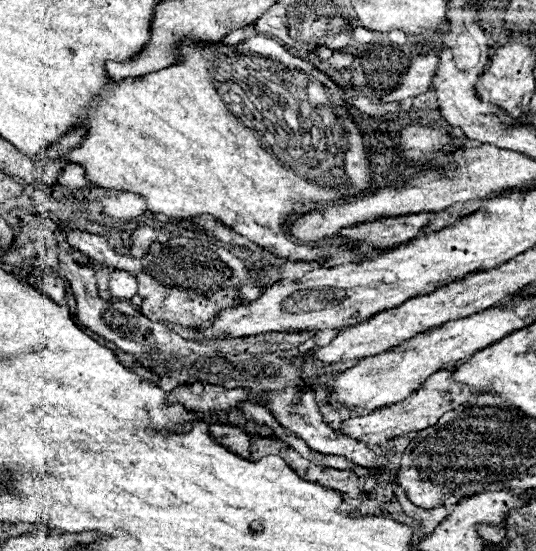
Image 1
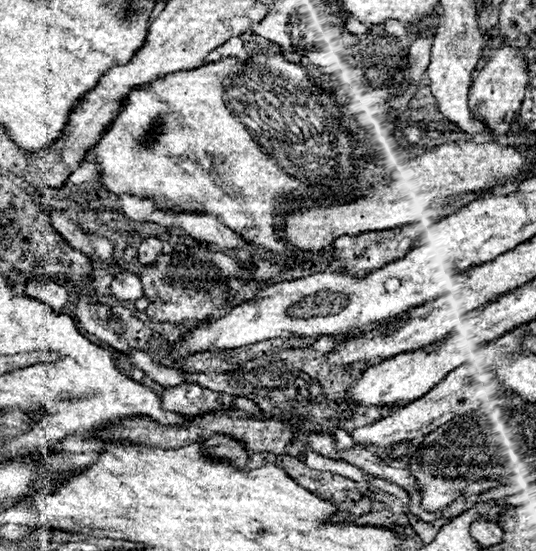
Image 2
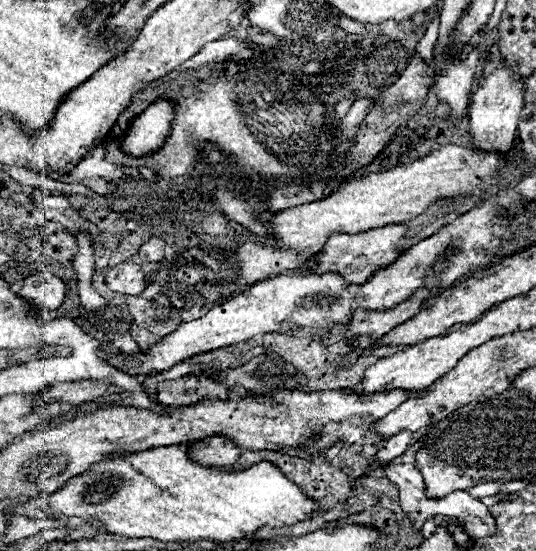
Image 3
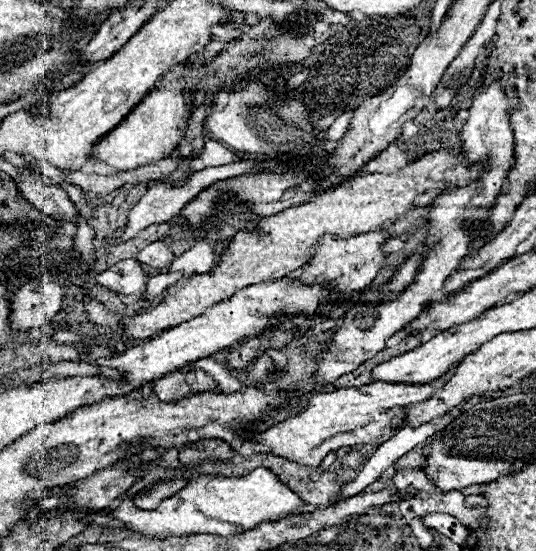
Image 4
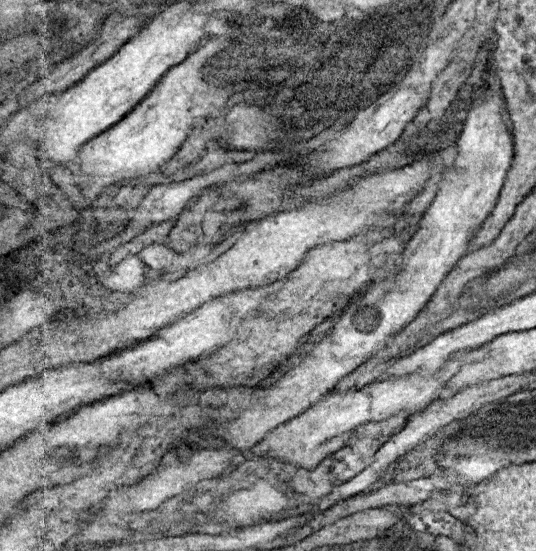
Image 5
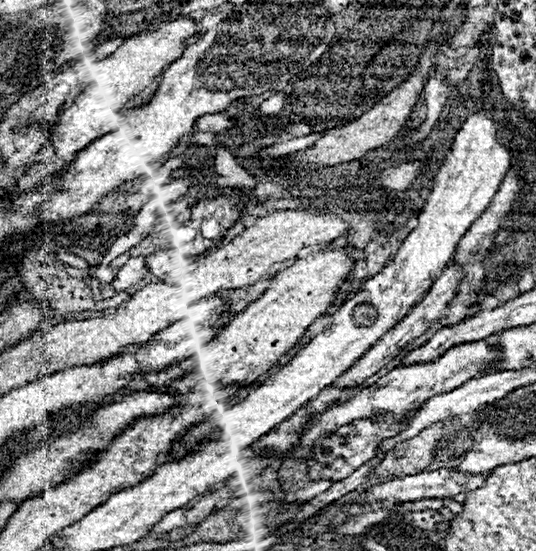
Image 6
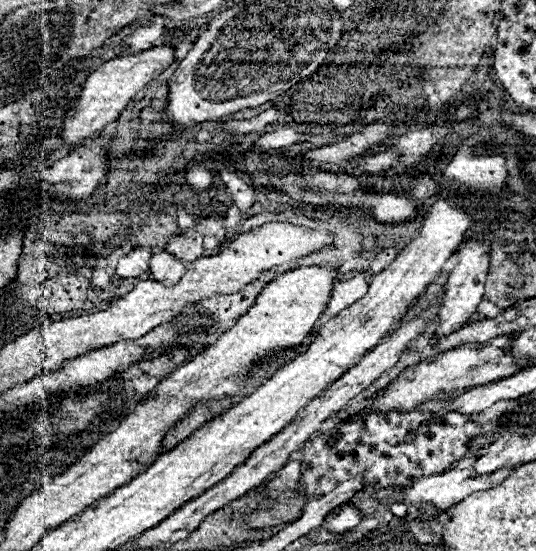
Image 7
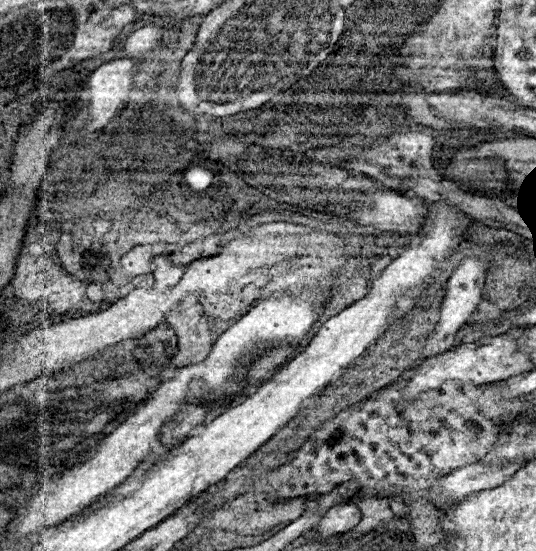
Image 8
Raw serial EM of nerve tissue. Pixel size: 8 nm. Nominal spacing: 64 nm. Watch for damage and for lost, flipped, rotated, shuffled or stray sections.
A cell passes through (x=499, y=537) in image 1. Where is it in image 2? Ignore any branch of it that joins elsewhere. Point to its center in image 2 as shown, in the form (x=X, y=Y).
(x=487, y=533)

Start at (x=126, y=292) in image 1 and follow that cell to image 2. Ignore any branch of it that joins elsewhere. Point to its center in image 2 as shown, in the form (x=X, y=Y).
(x=126, y=286)

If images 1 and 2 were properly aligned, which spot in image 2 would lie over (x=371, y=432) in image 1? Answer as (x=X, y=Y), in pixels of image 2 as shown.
(x=373, y=437)

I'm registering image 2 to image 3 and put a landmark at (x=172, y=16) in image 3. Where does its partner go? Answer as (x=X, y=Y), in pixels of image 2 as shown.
(x=174, y=21)

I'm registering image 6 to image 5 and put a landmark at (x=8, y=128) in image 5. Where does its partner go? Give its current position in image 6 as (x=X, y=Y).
(x=10, y=132)

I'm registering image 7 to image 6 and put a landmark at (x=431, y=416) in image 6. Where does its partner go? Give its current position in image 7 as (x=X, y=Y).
(x=433, y=420)

